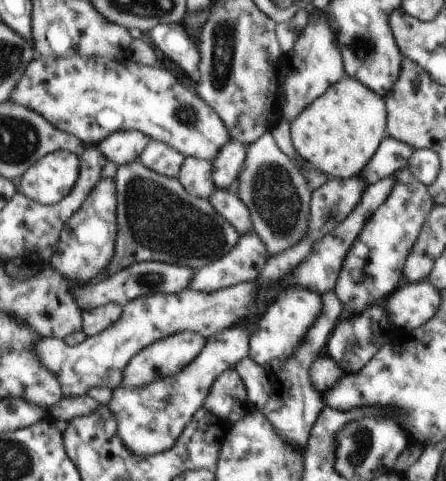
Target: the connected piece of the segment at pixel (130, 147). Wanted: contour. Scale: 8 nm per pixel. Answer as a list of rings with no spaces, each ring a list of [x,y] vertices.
[[[122,131],[110,133],[96,145],[106,158],[118,166],[131,164],[145,151],[150,137],[142,131]]]

